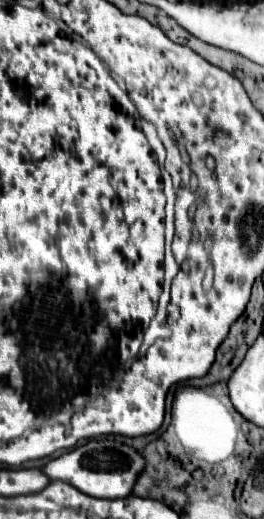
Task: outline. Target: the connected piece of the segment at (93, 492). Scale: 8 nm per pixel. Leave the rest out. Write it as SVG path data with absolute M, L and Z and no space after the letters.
M102 438L102 440L92 440L68 454L62 454L60 458L52 460L44 468L44 472L50 476L50 480L64 480L68 484L74 484L78 490L82 490L88 496L126 498L130 496L144 468L146 468L146 460L134 446L110 438Z

